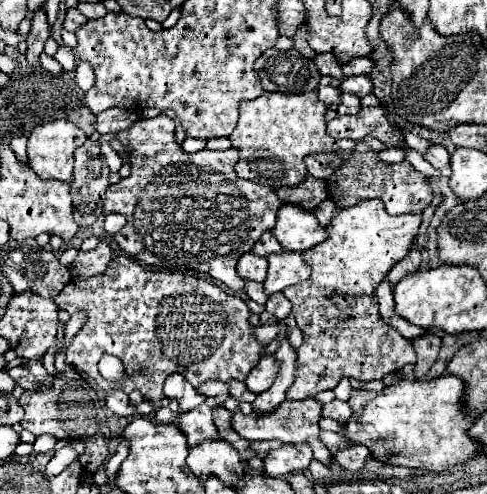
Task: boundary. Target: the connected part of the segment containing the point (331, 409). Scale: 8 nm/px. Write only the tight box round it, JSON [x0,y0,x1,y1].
[323,399,351,423]

